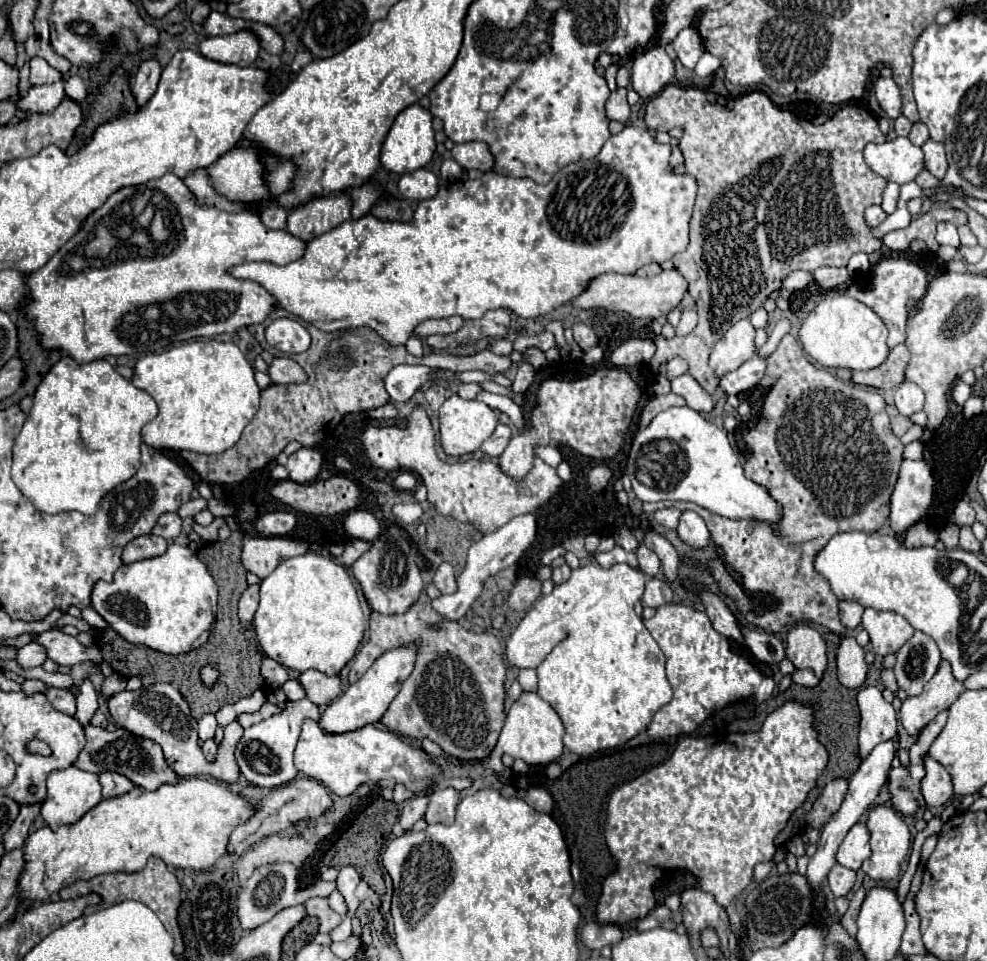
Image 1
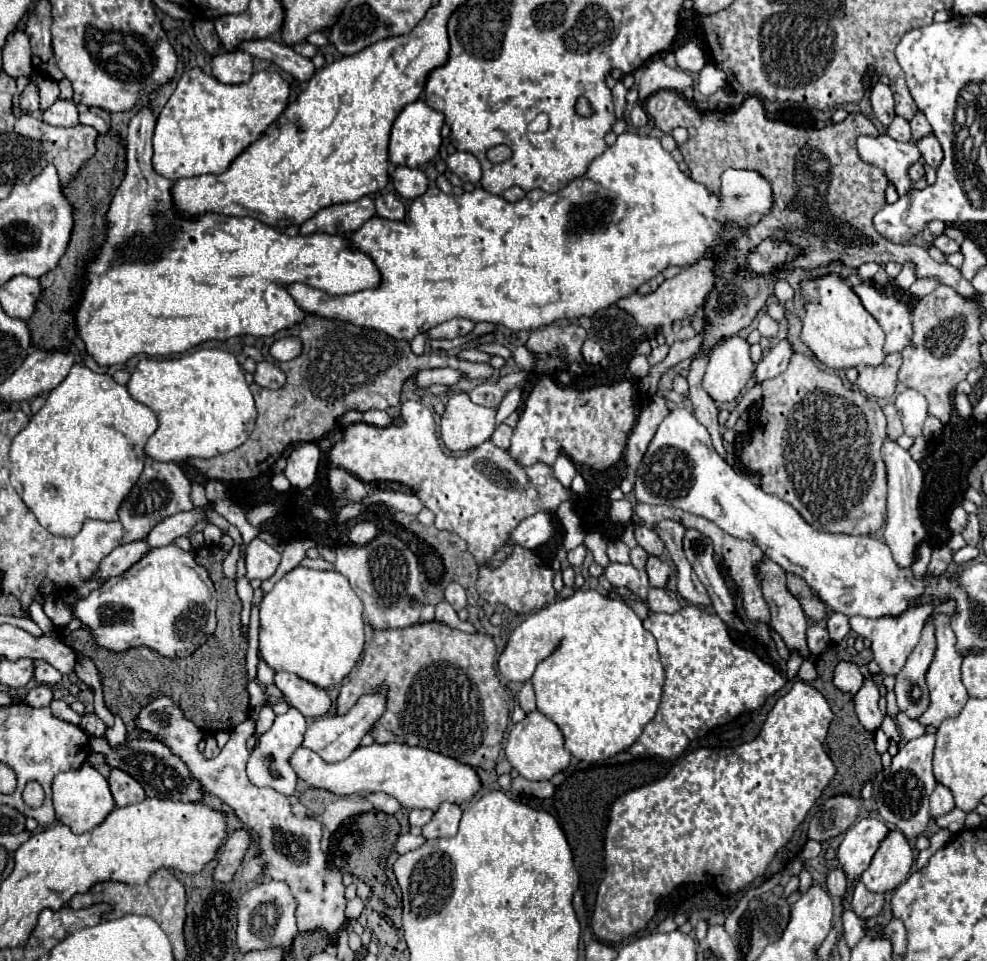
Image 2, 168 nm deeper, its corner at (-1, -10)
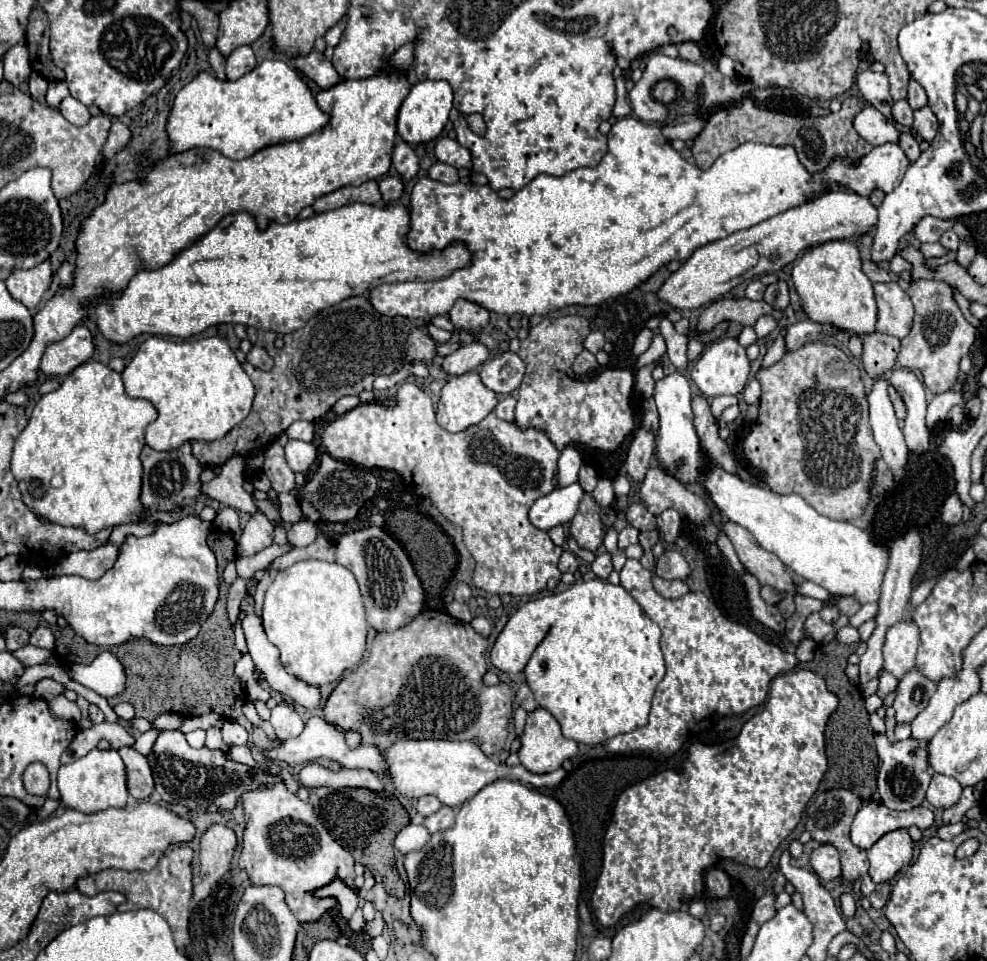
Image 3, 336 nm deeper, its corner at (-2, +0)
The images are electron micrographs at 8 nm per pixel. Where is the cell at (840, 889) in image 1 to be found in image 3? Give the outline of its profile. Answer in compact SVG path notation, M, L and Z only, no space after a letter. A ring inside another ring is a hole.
M824 844L820 848L816 848L810 856L810 866L814 870L814 874L822 880L836 880L842 876L842 864L840 864L840 854L834 846Z

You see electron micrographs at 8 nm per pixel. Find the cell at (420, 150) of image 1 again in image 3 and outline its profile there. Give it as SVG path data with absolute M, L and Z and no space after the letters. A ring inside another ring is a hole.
M424 80L412 86L398 112L398 134L408 144L426 144L440 136L452 108L452 88L444 80Z

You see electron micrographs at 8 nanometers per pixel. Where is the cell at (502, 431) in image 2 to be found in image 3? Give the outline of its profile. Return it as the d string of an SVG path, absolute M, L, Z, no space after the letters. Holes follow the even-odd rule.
M506 396L506 400L502 398L500 402L498 402L498 406L496 406L496 416L500 418L500 420L506 420L506 422L512 422L514 420L514 406L516 406L516 400L512 398L512 396Z

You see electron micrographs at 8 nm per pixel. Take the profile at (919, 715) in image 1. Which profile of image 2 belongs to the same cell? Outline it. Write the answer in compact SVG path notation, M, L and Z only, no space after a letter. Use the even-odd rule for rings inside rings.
M935 614L933 624L935 624L935 644L937 644L937 648L933 652L933 660L929 664L929 670L925 674L925 680L927 680L927 686L929 686L929 692L931 692L931 708L927 708L927 712L919 718L919 722L923 726L935 726L937 728L945 718L957 716L963 710L963 704L969 700L969 696L967 696L967 690L961 682L963 656L955 648L957 638L951 630L951 616Z

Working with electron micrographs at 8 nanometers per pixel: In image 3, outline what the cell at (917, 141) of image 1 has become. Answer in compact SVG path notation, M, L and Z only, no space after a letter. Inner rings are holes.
M910 80L910 86L908 86L908 104L912 106L912 110L920 110L920 106L926 106L928 104L928 98L926 98L926 92L924 88L916 82L916 80Z

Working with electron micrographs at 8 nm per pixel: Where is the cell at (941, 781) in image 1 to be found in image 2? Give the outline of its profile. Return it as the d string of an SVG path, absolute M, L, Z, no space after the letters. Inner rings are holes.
M937 784L935 792L931 794L931 816L943 816L947 812L951 812L955 808L955 800L949 788L945 788L943 784Z

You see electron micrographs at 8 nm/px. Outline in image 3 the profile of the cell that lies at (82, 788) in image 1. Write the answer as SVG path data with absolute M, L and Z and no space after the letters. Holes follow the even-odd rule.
M92 750L84 758L62 764L58 770L60 802L82 814L96 814L108 808L124 808L128 800L124 762L116 750Z

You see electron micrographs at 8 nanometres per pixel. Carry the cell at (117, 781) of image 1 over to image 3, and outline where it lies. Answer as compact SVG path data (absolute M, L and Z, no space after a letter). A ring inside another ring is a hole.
M120 748L118 750L120 758L124 758L124 766L126 766L126 786L128 786L128 794L134 796L136 800L146 800L150 798L152 790L154 790L154 780L152 780L152 772L148 766L146 756L142 756L140 752L132 750L132 748Z

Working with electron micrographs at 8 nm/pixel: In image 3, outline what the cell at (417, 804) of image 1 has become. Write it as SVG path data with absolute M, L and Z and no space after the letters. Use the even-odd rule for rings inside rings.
M422 796L416 804L416 812L422 816L430 816L430 814L438 812L440 806L442 806L442 802L436 796Z

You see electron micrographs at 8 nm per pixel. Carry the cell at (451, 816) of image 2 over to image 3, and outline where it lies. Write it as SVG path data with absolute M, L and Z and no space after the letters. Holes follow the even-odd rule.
M442 806L436 814L424 818L424 826L430 832L438 832L438 830L448 830L454 826L454 818L456 818L456 810L450 806Z

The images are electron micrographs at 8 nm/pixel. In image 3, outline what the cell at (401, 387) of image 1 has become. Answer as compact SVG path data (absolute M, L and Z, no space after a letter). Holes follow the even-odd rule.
M472 342L472 344L460 346L454 354L444 356L442 370L450 376L460 376L478 368L486 360L488 360L488 348L480 342Z

